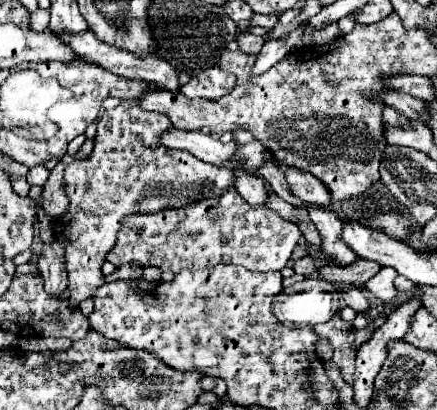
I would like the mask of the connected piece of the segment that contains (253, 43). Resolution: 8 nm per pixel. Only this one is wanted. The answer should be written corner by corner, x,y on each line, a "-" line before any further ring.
239,33
237,35
237,43
239,43
239,49
249,53
249,55
257,55
265,43
263,37
257,37
257,35
251,35
251,33

